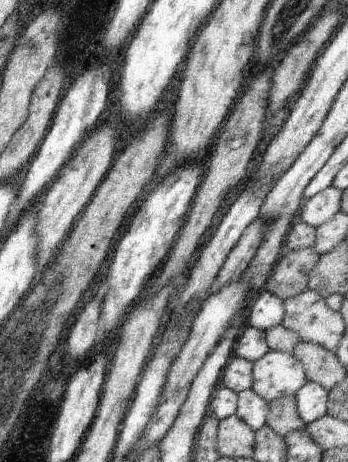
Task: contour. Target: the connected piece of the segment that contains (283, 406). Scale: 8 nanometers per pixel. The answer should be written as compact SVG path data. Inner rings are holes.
M295 395L269 402L267 425L281 437L304 428L306 424L299 416Z

